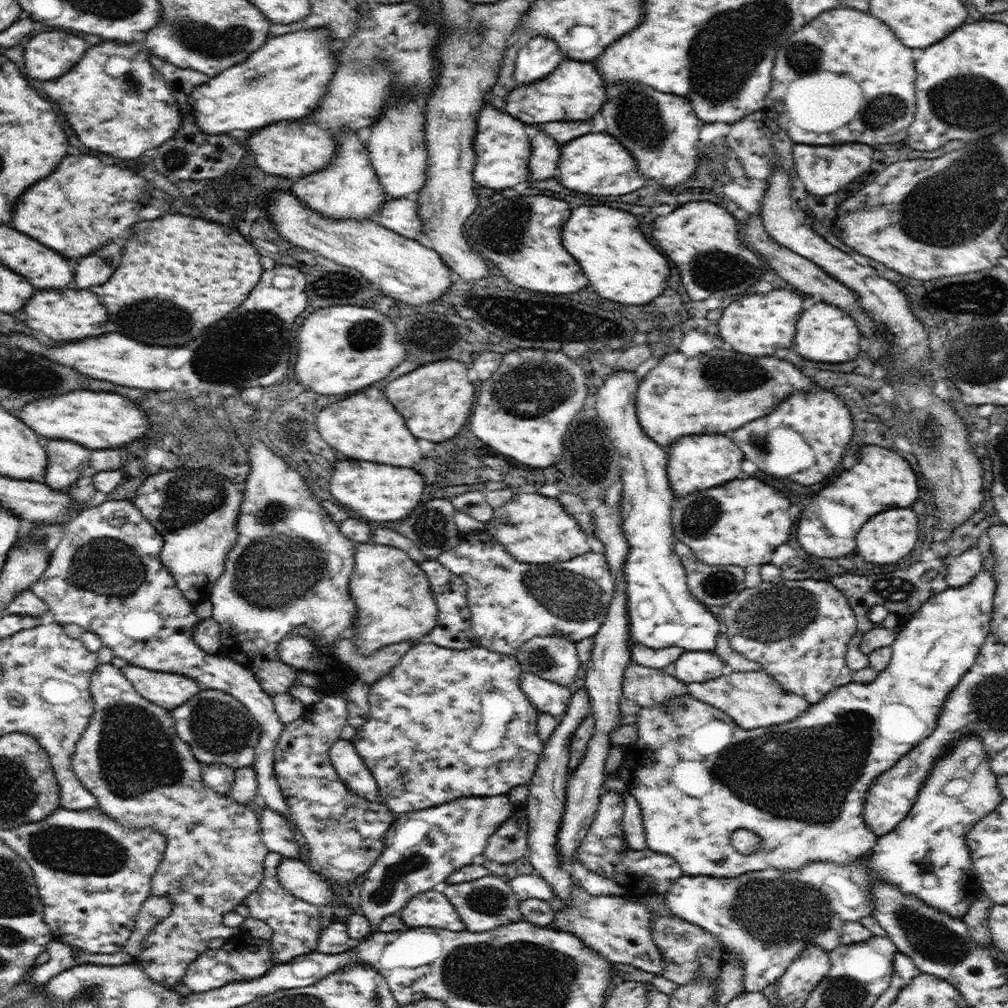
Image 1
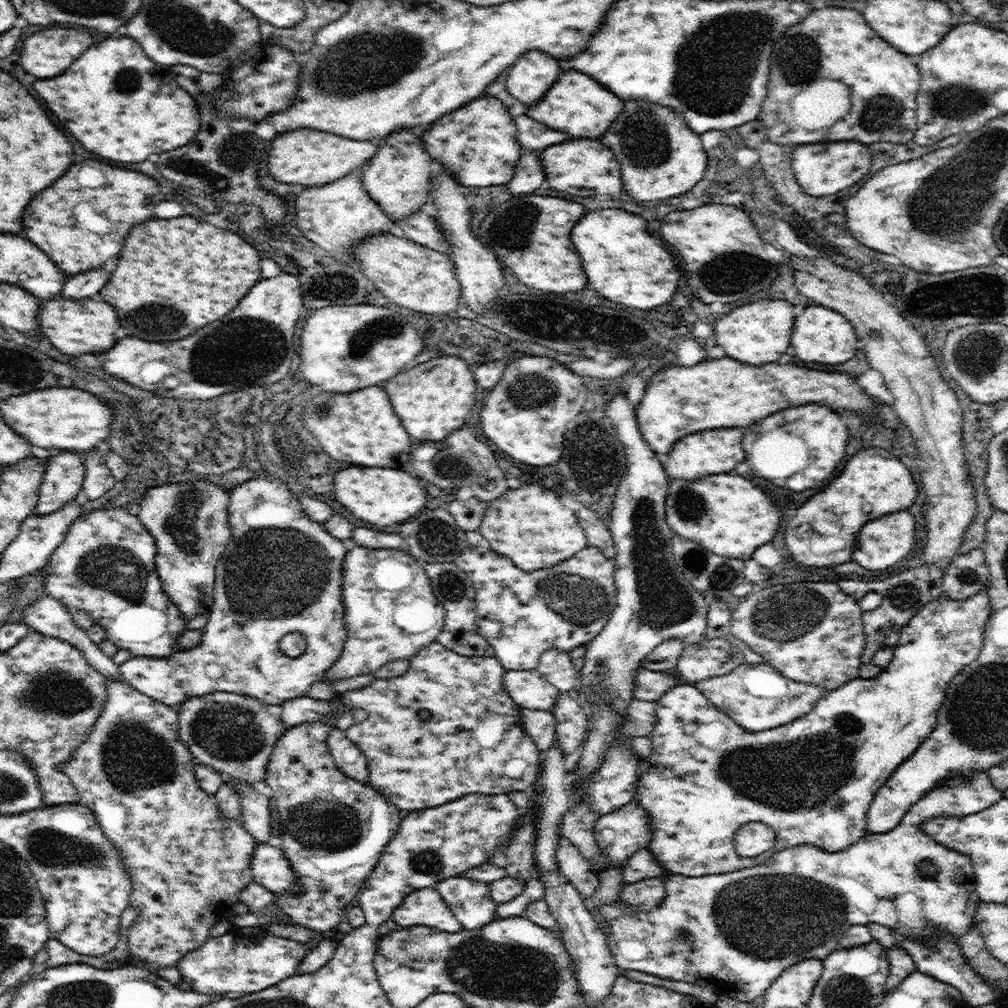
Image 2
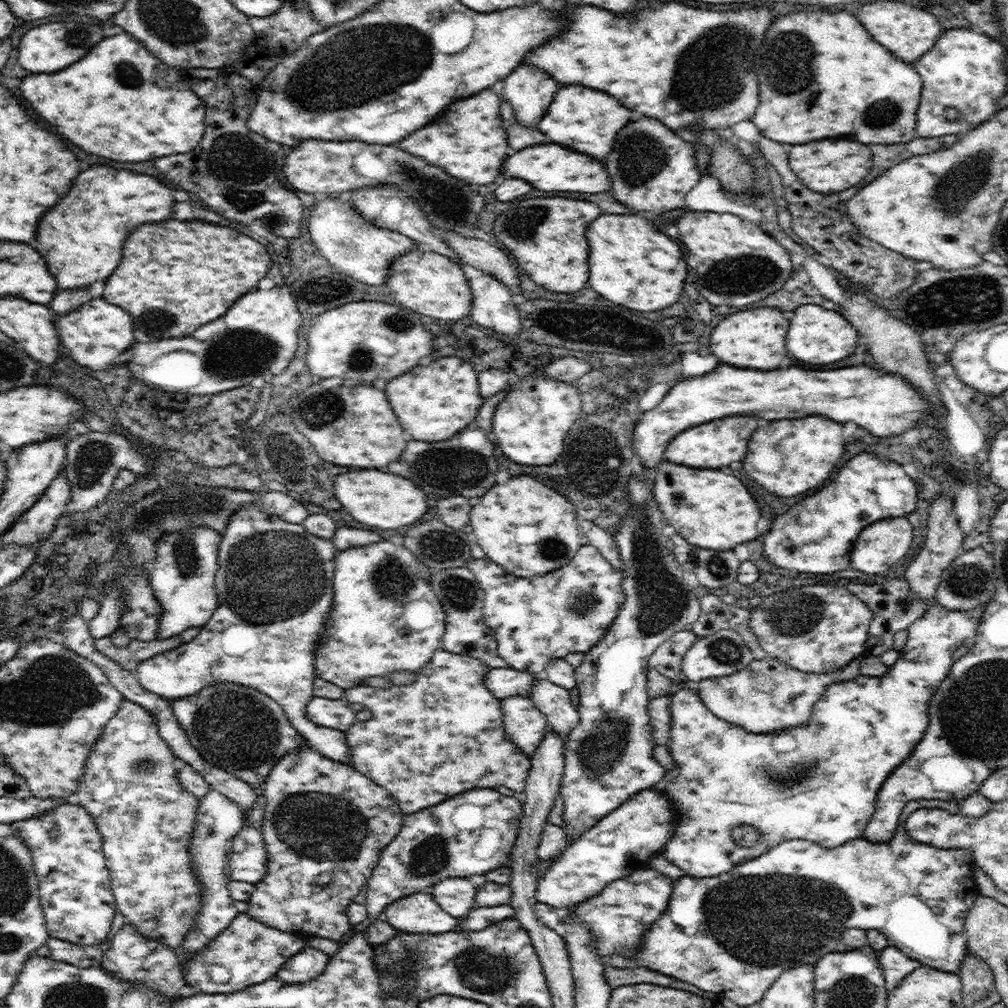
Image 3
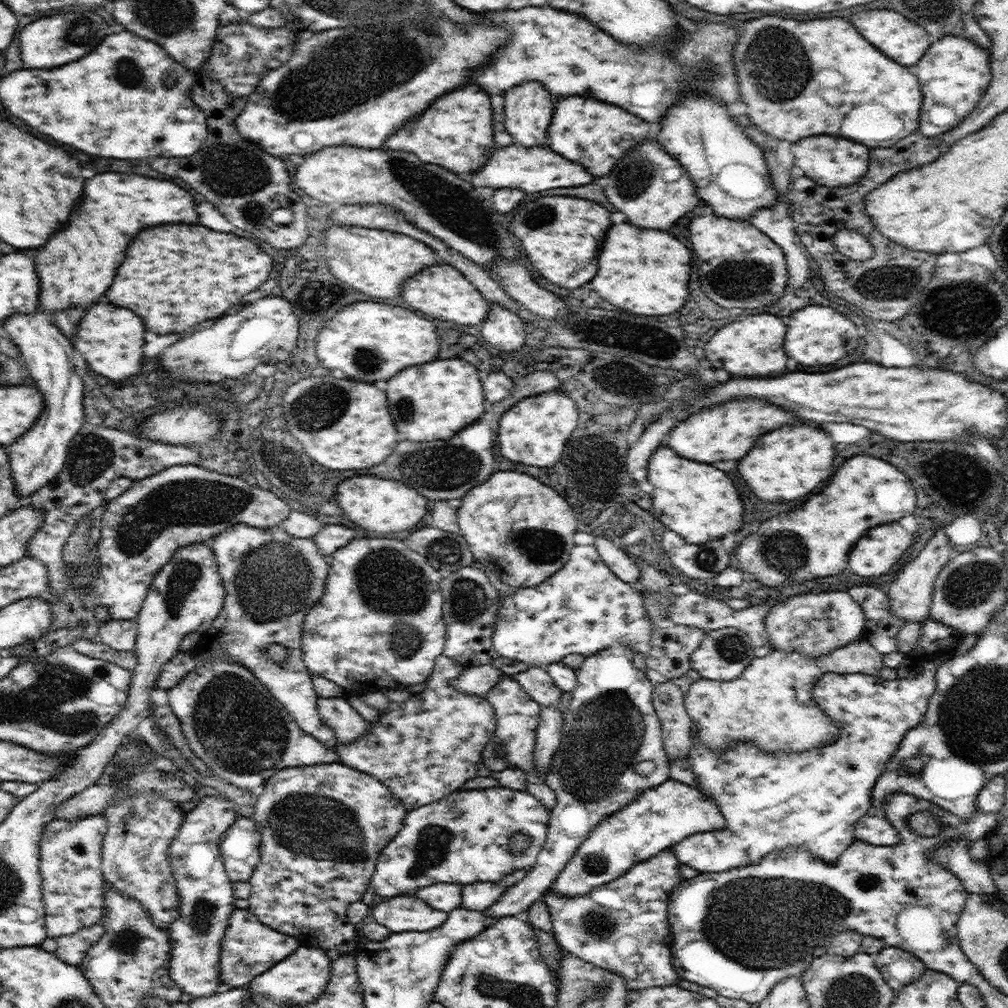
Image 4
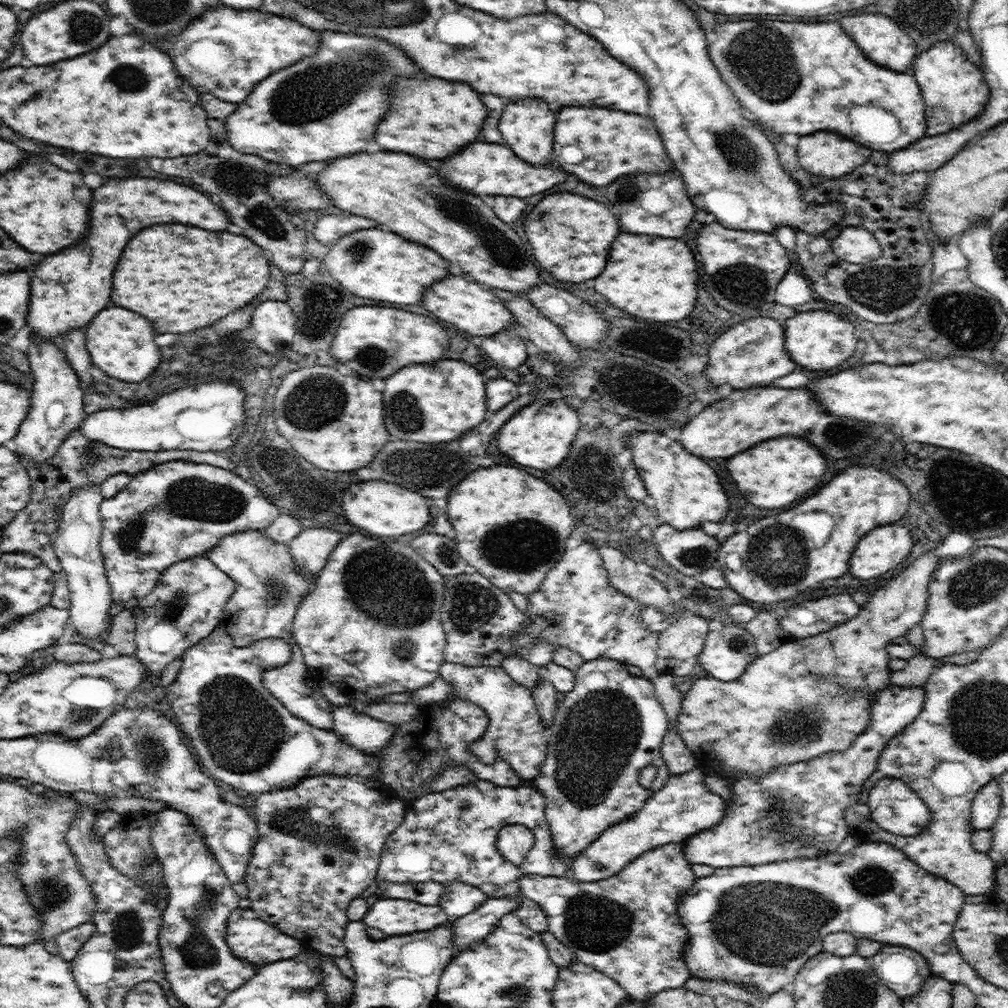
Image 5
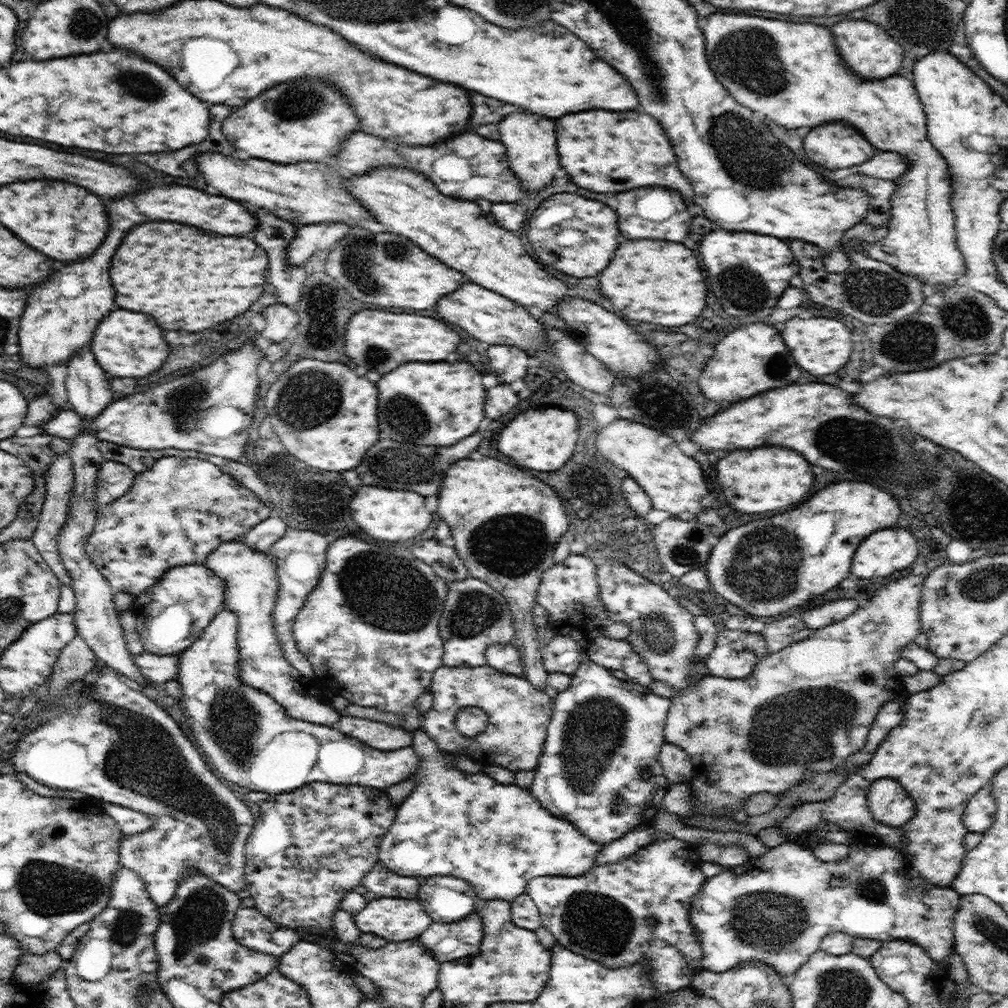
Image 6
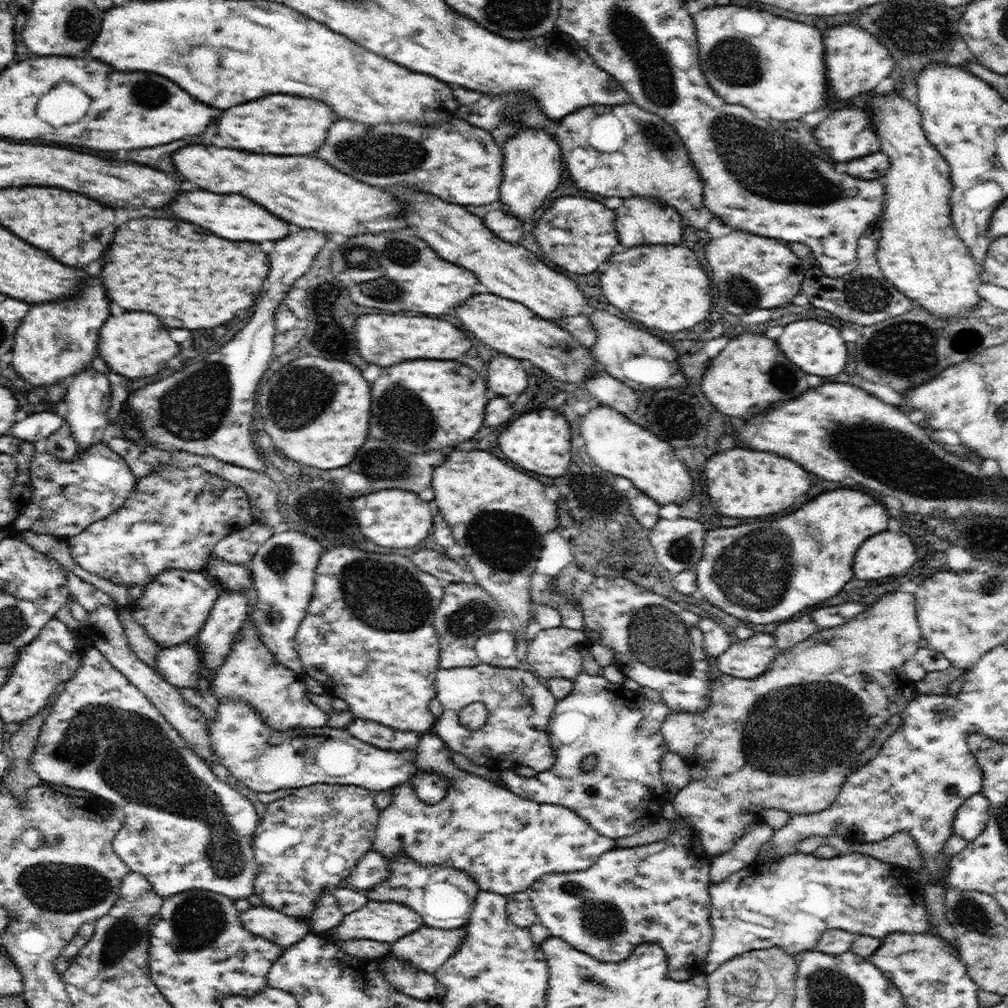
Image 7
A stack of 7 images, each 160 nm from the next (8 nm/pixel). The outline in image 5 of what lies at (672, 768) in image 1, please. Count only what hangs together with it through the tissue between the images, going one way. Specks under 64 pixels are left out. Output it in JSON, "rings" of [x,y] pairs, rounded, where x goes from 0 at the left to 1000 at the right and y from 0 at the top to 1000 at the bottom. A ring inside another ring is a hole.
{"rings":[[[883,680],[874,686],[869,686],[864,692],[863,718],[859,724],[837,745],[818,746],[810,752],[770,761],[761,769],[746,772],[736,769],[731,773],[718,770],[725,780],[728,794],[720,801],[718,812],[706,822],[700,822],[681,830],[677,843],[681,853],[686,857],[700,857],[708,862],[716,860],[731,860],[740,858],[762,857],[772,853],[787,851],[815,850],[829,846],[830,841],[843,827],[837,805],[851,797],[851,791],[862,770],[870,763],[872,750],[887,729],[893,728],[915,706],[918,695],[916,681]]]}

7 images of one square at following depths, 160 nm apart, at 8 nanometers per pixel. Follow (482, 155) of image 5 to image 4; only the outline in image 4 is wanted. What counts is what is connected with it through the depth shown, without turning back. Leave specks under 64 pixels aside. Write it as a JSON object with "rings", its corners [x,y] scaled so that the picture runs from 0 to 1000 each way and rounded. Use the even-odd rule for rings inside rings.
{"rings":[[[504,145],[504,147],[494,146],[490,153],[486,154],[486,159],[482,165],[470,173],[468,183],[470,185],[483,185],[486,187],[516,187],[520,190],[538,190],[546,187],[563,187],[563,185],[579,185],[587,181],[589,175],[581,171],[575,163],[569,163],[552,151],[548,147],[518,147],[518,145]]]}

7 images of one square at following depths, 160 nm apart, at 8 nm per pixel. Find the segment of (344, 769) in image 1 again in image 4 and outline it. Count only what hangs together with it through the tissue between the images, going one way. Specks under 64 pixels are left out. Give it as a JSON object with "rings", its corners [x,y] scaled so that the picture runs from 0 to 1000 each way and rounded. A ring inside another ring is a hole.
{"rings":[[[234,521],[230,524],[226,524],[219,530],[216,530],[210,538],[208,539],[209,544],[212,548],[214,559],[217,562],[217,568],[220,572],[220,578],[222,578],[222,584],[224,584],[224,592],[221,597],[220,605],[217,607],[217,610],[212,613],[210,619],[205,623],[204,627],[200,628],[200,634],[195,639],[195,642],[189,646],[189,648],[180,647],[177,645],[175,651],[171,653],[171,655],[167,655],[165,660],[161,662],[159,669],[157,670],[157,679],[156,683],[163,683],[166,686],[169,685],[174,679],[177,679],[179,675],[181,675],[188,667],[190,667],[195,661],[200,661],[206,653],[203,651],[206,650],[216,650],[216,652],[226,652],[226,654],[230,654],[230,656],[236,656],[238,660],[243,661],[250,669],[269,687],[274,694],[277,694],[282,702],[291,710],[292,716],[296,718],[296,720],[302,725],[308,727],[315,736],[319,736],[322,738],[323,742],[333,742],[334,741],[334,732],[331,728],[331,725],[325,721],[323,718],[317,714],[317,709],[315,708],[314,703],[314,692],[316,689],[312,685],[311,677],[309,674],[309,667],[305,664],[304,659],[302,659],[301,648],[300,648],[300,630],[301,630],[301,615],[305,610],[305,607],[310,603],[313,597],[319,593],[319,589],[321,589],[321,581],[322,576],[326,568],[326,554],[321,552],[321,550],[317,550],[315,548],[315,542],[313,542],[310,536],[310,534],[306,536],[295,535],[290,532],[286,532],[282,526],[278,522],[272,522],[270,524],[250,524],[244,521]],[[276,638],[278,641],[281,641],[286,645],[288,651],[280,657],[280,659],[274,659],[274,657],[270,657],[270,655],[266,655],[264,653],[264,649],[262,646],[266,644],[269,639]]]}

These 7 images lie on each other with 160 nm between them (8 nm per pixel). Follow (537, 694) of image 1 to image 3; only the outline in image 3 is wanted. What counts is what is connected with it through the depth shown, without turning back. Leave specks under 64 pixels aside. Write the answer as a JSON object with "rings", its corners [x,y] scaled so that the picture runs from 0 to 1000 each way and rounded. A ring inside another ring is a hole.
{"rings":[[[508,662],[487,663],[481,670],[486,687],[495,693],[503,690],[526,691],[533,671],[526,666],[515,666]]]}

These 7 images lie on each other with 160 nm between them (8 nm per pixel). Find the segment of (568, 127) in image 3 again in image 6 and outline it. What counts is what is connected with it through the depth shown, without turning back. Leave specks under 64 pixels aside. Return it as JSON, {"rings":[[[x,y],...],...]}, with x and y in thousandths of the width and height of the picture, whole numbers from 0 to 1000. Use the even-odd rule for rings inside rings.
{"rings":[[[585,109],[585,111],[571,111],[562,113],[553,118],[553,150],[557,167],[565,171],[565,177],[581,188],[587,190],[619,190],[625,187],[661,186],[672,188],[682,201],[688,200],[688,187],[685,180],[677,174],[668,150],[667,142],[661,135],[657,124],[643,112],[603,111],[603,109]]]}

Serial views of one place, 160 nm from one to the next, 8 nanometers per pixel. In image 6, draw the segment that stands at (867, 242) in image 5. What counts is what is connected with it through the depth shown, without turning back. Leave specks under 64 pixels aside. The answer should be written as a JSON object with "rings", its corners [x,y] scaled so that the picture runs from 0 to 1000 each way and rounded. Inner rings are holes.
{"rings":[[[706,14],[696,30],[702,63],[732,103],[744,107],[759,118],[782,123],[778,127],[808,127],[817,121],[837,119],[851,127],[871,150],[891,152],[905,162],[905,174],[890,179],[890,188],[884,196],[884,217],[880,233],[868,241],[855,241],[854,248],[858,248],[863,256],[881,261],[897,272],[911,275],[916,282],[935,282],[938,284],[936,287],[949,283],[949,278],[957,274],[958,263],[949,243],[947,212],[942,204],[945,181],[938,158],[921,139],[919,112],[911,97],[907,80],[890,73],[871,79],[847,75],[847,70],[841,69],[837,60],[831,56],[825,32],[812,24],[788,24],[736,14]]]}

